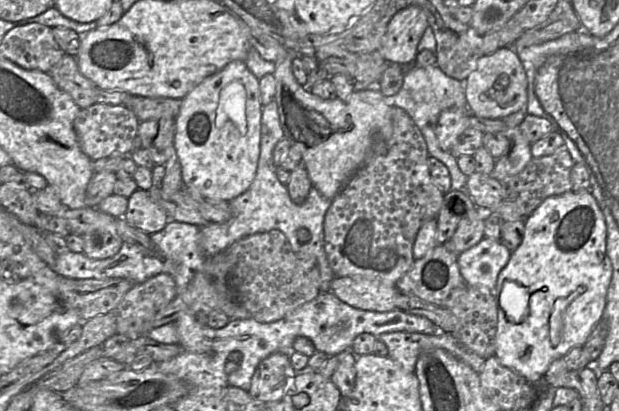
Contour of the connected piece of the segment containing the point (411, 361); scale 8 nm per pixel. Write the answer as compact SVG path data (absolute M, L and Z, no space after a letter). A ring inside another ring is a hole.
M437 331L434 335L408 332L390 332L377 337L388 347L388 357L405 371L415 373L421 353L440 348L451 353L479 373L486 359L468 350L453 334Z

